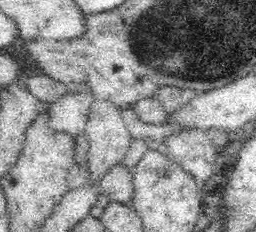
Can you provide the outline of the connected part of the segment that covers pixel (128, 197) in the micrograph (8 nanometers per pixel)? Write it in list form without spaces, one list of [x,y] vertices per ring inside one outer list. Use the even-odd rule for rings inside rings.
[[[123,164],[113,166],[100,179],[101,194],[112,202],[129,204],[134,196],[132,169]]]

